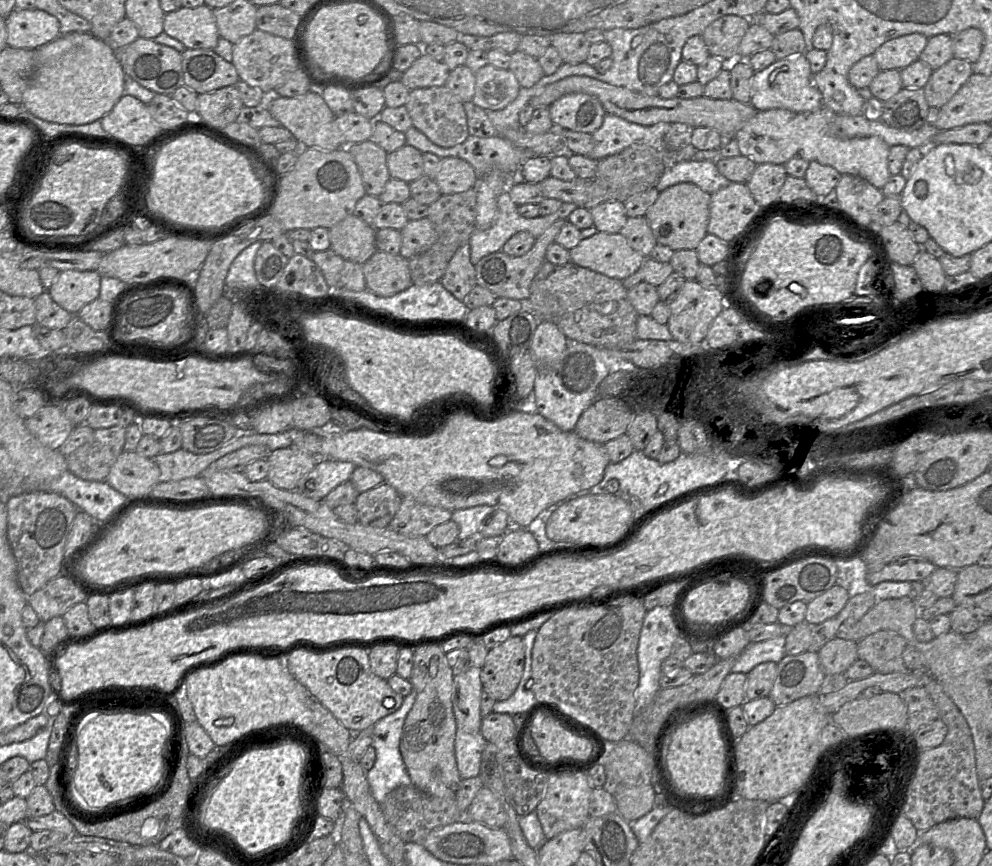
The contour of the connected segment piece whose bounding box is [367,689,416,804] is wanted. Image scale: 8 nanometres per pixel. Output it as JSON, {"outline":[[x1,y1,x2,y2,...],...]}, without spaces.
{"outline":[[413,689,404,697,401,707,392,714,377,721,372,727,372,746,376,750,374,766,367,772,367,780,371,793,380,804,384,802,390,792,400,786,412,785,405,763,400,752,400,741,405,719,412,709,416,700,416,691]]}

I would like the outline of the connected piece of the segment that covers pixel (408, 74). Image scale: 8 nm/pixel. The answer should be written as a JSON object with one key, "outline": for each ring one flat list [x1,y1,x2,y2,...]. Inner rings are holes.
{"outline":[[423,53,402,74,401,82,410,90,433,86,444,86,450,69,443,61,435,60]]}

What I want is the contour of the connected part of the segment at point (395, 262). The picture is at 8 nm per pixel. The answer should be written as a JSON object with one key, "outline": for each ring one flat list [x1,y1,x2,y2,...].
{"outline":[[376,251,362,265,366,289,381,298,392,297,413,285,408,260]]}

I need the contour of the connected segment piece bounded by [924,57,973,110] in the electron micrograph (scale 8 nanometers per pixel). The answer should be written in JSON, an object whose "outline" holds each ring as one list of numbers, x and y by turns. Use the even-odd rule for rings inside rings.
{"outline":[[955,57,933,70,924,87,925,98,931,110,938,110,945,105,972,74,972,64]]}

